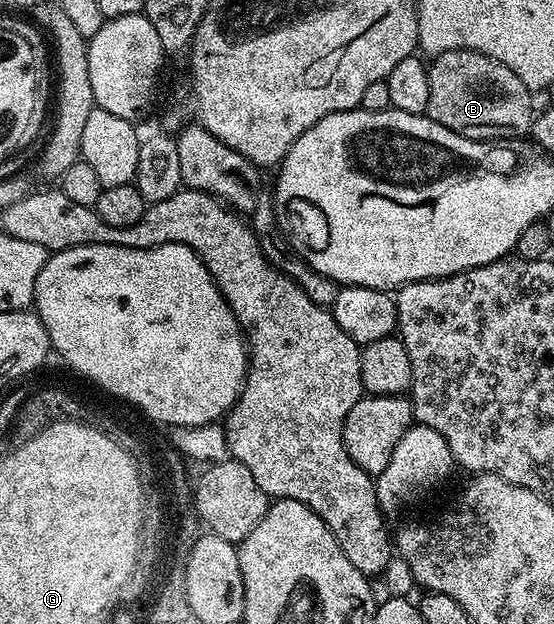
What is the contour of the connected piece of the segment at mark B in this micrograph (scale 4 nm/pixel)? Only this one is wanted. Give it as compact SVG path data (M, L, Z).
M451 50L432 57L428 70L431 98L427 98L427 114L439 126L447 126L447 130L463 134L463 138L490 142L530 135L535 119L531 90L503 62L475 50Z

